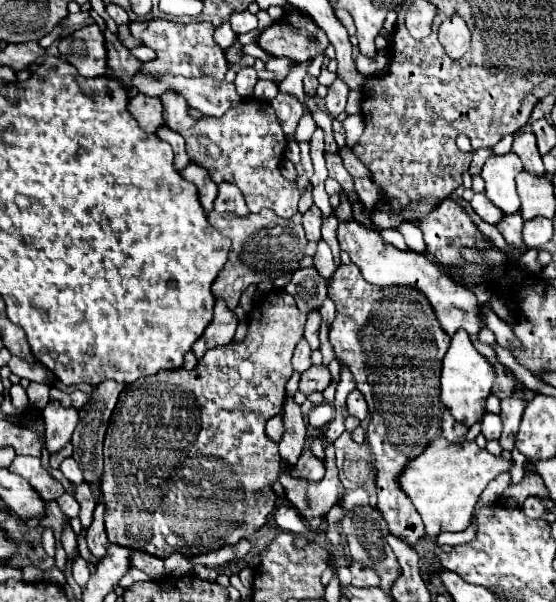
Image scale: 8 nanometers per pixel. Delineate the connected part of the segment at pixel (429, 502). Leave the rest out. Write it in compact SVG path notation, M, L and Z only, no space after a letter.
M437 437L417 459L409 461L399 477L401 489L413 501L421 513L427 535L439 535L445 531L463 531L469 527L473 507L483 489L505 471L513 469L513 459L495 457L487 449L479 449L475 441L449 443L445 437Z

